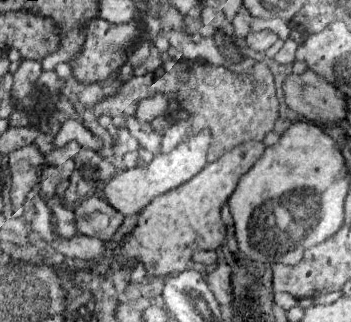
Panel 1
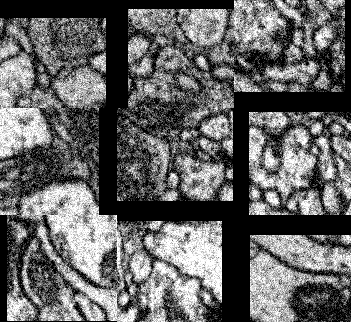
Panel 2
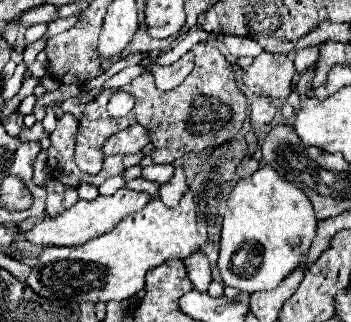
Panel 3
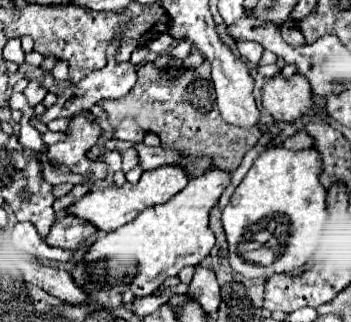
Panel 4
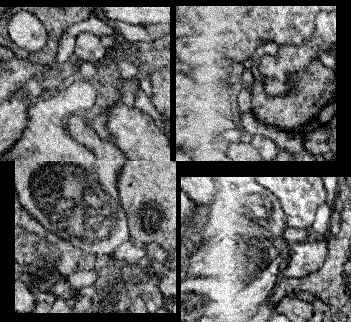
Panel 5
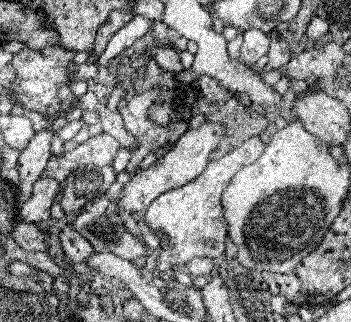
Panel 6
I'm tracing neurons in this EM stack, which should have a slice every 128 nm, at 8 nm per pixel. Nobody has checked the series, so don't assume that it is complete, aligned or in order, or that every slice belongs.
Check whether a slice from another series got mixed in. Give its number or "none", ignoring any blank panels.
none

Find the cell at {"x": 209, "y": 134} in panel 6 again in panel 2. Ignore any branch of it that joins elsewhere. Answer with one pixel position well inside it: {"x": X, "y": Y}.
{"x": 291, "y": 246}

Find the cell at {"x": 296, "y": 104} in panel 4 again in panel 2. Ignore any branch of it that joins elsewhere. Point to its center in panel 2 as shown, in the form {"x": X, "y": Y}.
{"x": 77, "y": 88}

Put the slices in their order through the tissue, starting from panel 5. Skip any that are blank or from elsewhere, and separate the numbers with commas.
5, 6, 1, 4, 3, 2

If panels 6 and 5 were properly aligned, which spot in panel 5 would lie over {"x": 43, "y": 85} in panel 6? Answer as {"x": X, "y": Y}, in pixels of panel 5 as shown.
{"x": 291, "y": 98}

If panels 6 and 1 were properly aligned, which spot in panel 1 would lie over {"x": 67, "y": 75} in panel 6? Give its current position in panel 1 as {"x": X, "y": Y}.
{"x": 59, "y": 85}

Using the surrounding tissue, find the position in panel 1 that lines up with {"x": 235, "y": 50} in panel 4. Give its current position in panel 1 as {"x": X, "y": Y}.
{"x": 243, "y": 40}

